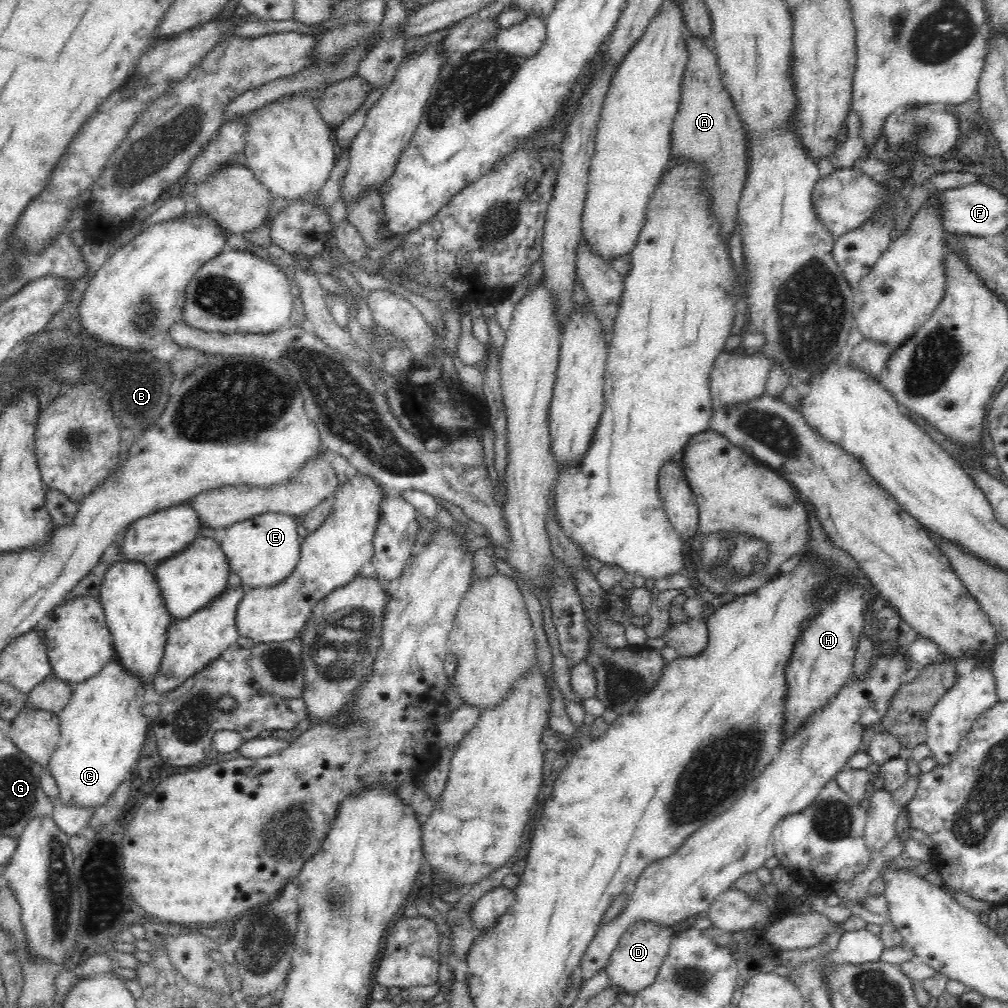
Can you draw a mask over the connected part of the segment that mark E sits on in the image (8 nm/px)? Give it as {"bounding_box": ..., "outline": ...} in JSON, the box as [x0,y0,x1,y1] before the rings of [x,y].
{"bounding_box":[218,512,300,589],"outline":[[[268,512],[226,526],[225,537],[218,544],[228,561],[229,570],[238,574],[242,585],[250,589],[274,586],[292,572],[300,558],[298,530],[293,516]]]}

